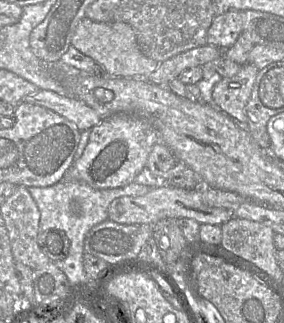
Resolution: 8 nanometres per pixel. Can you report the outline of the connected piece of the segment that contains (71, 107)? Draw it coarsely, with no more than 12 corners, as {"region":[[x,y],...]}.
{"region":[[40,89],[21,102],[43,106],[80,132],[102,117],[83,101]]}

